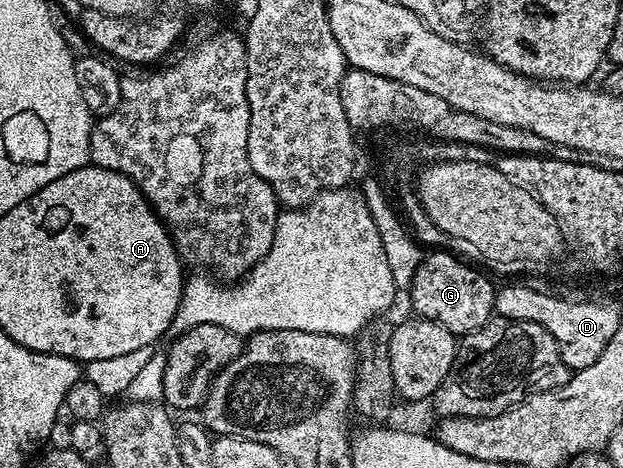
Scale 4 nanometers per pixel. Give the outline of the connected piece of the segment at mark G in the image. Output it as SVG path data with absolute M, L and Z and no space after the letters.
M440 250L437 254L425 253L418 264L418 272L414 272L414 280L410 287L412 294L412 306L417 315L428 318L431 322L442 324L445 328L457 336L473 334L478 328L487 324L489 318L493 317L496 304L497 287L484 274L479 274L472 266L459 262L452 254Z

